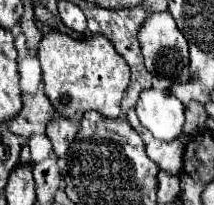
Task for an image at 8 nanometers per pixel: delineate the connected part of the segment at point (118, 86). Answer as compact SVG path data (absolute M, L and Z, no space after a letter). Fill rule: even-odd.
M49 33L41 41L39 61L45 95L61 117L79 121L87 111L97 111L107 119L117 119L121 115L121 99L129 87L131 69L109 39L99 35L73 39L65 33Z

